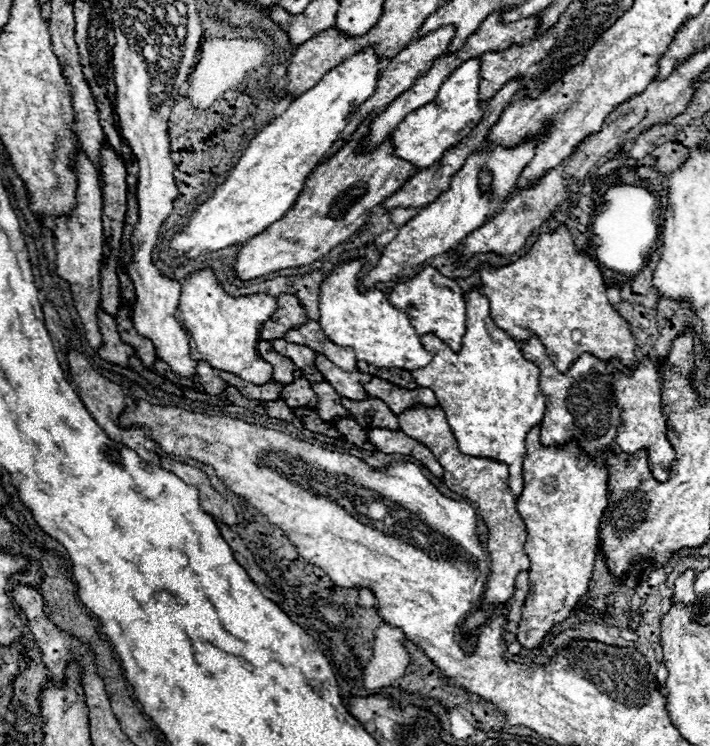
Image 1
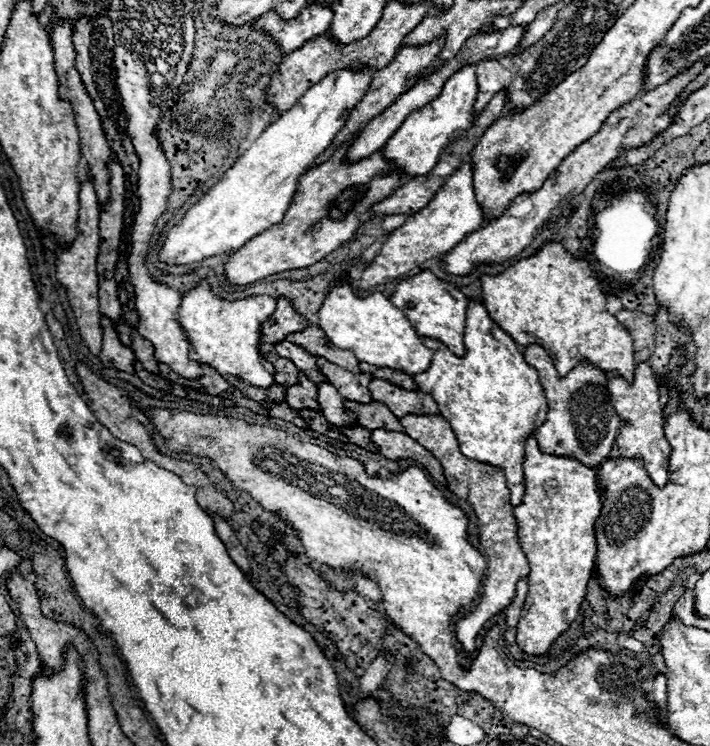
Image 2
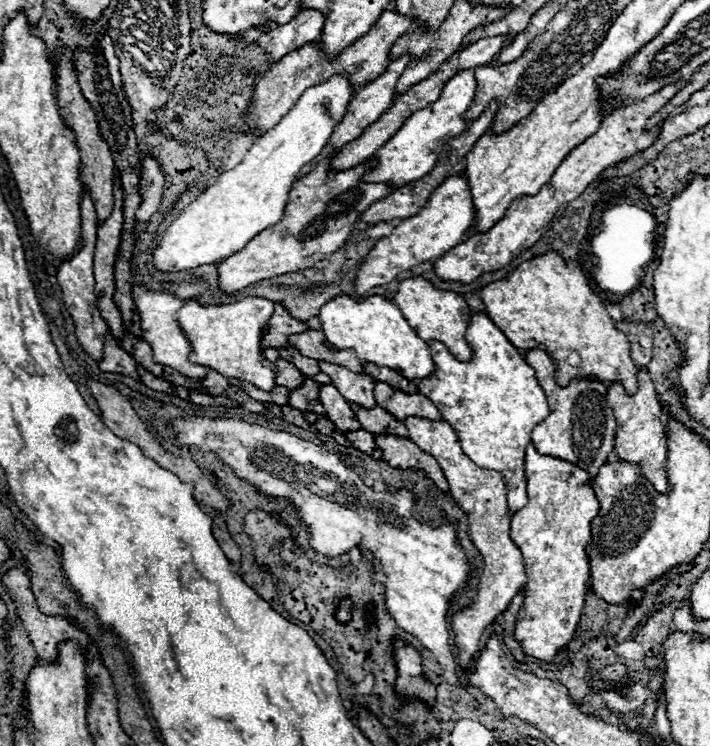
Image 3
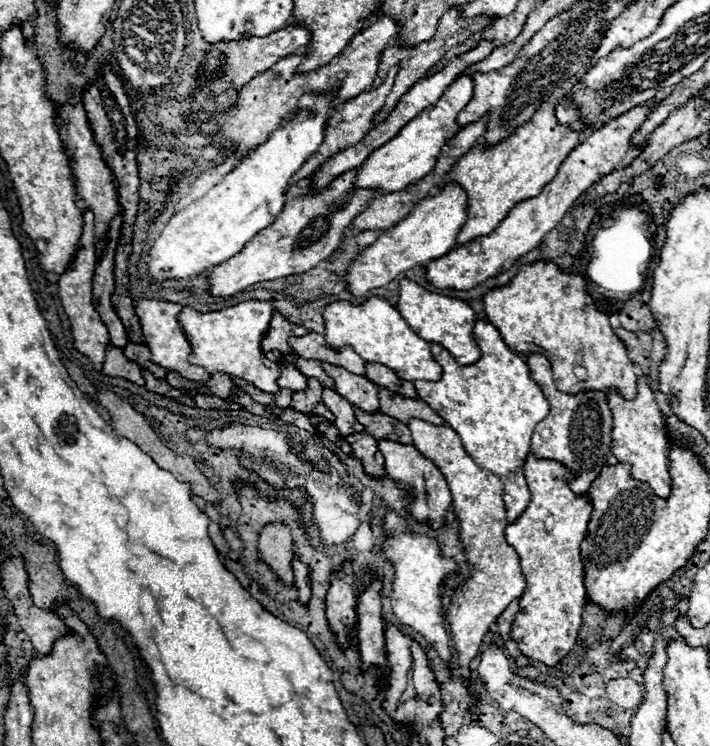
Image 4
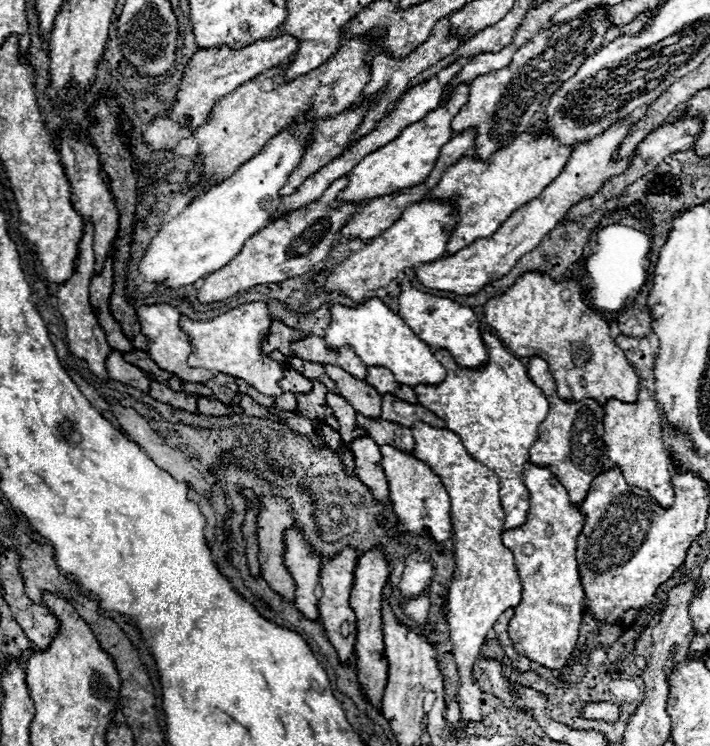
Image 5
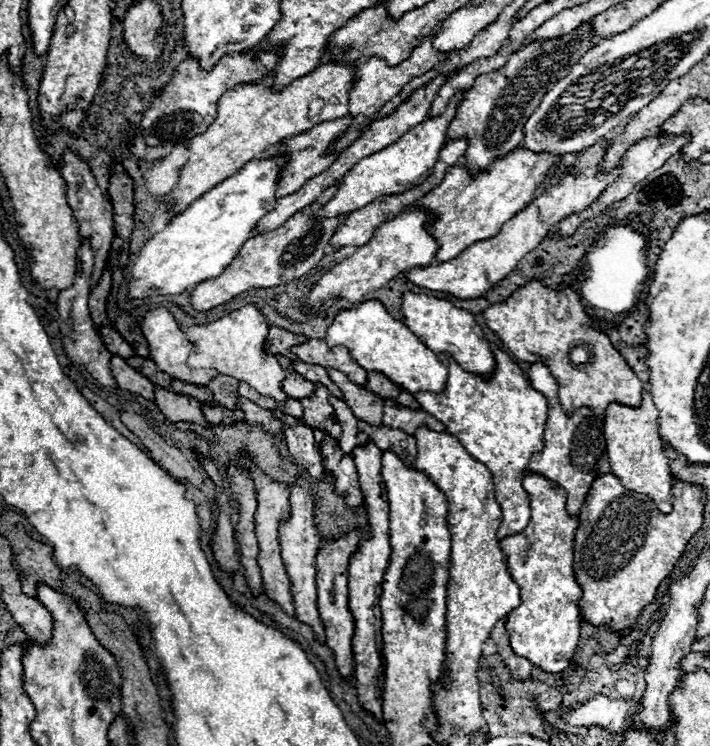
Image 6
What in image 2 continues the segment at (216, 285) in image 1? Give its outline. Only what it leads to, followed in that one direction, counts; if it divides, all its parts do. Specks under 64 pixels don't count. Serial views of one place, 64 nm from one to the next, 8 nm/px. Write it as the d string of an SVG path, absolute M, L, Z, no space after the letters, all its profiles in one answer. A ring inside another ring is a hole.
M206 278L198 282L196 288L184 292L182 304L178 308L178 322L186 330L188 340L192 344L190 358L198 364L214 366L222 376L234 374L246 382L254 382L254 386L272 386L274 384L274 368L268 360L262 358L260 346L260 328L272 316L276 308L276 298L270 296L250 296L236 302L224 300L212 292Z

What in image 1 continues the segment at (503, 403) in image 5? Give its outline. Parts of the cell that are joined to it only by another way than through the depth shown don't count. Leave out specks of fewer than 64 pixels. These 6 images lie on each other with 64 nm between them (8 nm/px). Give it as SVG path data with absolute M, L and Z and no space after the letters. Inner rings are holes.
M478 288L466 292L464 302L468 320L462 350L452 352L450 346L434 334L420 336L422 346L432 354L432 362L412 370L412 378L418 386L434 390L438 406L444 410L462 454L492 458L510 468L510 490L518 498L524 488L524 442L528 432L542 422L546 412L546 398L538 386L540 370L522 356L516 340L492 322L488 298L480 294Z

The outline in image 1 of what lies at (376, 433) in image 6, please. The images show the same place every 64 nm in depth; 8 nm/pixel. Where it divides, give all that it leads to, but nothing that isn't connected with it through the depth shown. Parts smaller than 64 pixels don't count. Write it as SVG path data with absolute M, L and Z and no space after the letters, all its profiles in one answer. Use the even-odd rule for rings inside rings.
M342 398L342 406L352 414L352 418L364 426L366 430L370 428L388 428L388 430L398 430L398 418L396 414L378 398L364 398L358 402L350 402L348 398Z

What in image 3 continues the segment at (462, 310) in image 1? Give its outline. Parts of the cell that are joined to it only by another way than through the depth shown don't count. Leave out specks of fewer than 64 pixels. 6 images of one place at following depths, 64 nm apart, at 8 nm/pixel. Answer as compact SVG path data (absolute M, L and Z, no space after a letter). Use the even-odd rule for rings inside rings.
M416 276L400 282L398 292L394 296L394 304L402 310L402 314L406 316L410 326L414 326L414 332L422 340L442 342L462 362L472 356L472 350L464 338L470 320L470 308L460 294L450 290L438 290L428 278Z

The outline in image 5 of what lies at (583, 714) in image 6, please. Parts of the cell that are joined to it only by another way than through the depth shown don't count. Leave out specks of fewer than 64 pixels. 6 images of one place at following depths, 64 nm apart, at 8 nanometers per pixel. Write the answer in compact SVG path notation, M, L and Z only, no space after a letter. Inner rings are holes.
M593 702L586 705L582 714L584 714L586 718L596 718L596 720L606 720L606 722L616 722L616 720L618 720L618 704Z

